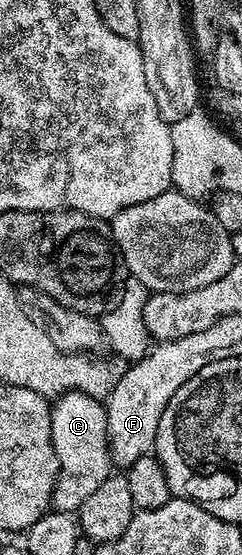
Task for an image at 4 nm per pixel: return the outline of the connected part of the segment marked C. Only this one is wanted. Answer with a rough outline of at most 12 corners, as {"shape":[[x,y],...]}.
{"shape":[[105,406],[50,408],[53,510],[77,512],[112,471]]}

